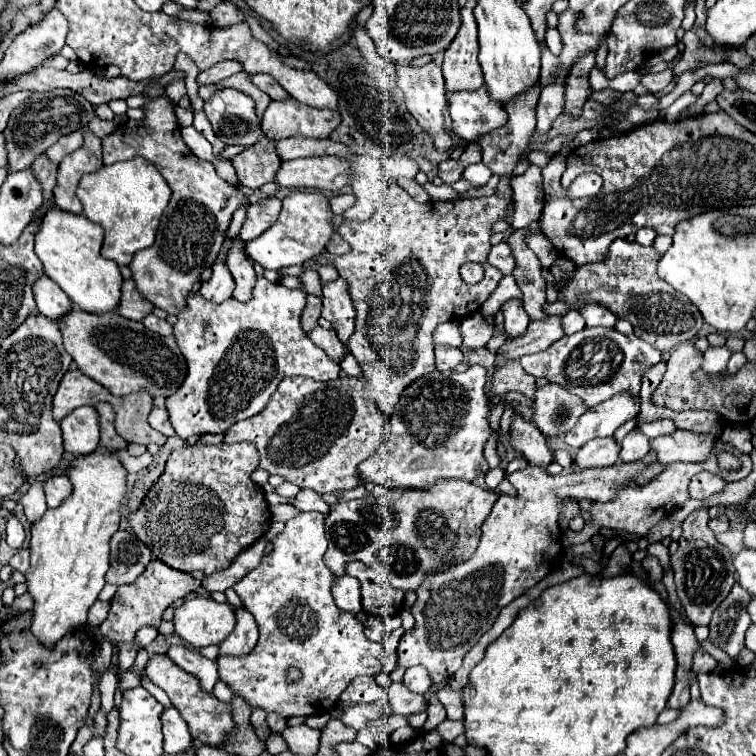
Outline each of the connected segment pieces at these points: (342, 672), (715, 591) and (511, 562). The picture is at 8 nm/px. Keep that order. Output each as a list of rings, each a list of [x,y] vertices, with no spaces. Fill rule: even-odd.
[[[309,511],[289,519],[285,523],[285,529],[271,539],[271,545],[273,551],[261,559],[255,571],[245,575],[233,587],[259,625],[259,643],[245,657],[219,657],[219,679],[233,691],[233,695],[243,697],[251,705],[251,709],[263,709],[265,713],[277,713],[281,717],[309,717],[319,715],[321,711],[329,713],[331,709],[335,709],[339,695],[355,677],[377,675],[381,671],[381,645],[365,637],[363,625],[355,619],[355,615],[339,611],[333,603],[331,583],[335,575],[323,563],[327,537],[321,513]],[[291,665],[297,667],[303,675],[301,681],[293,685],[289,685],[285,679],[285,673]]]
[[[699,509],[691,513],[681,525],[683,535],[679,537],[679,549],[671,555],[677,595],[693,625],[709,625],[713,611],[729,595],[735,583],[731,553],[725,545],[717,541],[715,533],[707,527],[707,521],[709,521],[707,509]]]
[[[649,453],[647,459],[637,461],[637,463],[621,463],[605,469],[583,469],[583,471],[571,471],[571,473],[561,473],[561,475],[549,475],[543,467],[529,465],[523,471],[515,471],[507,476],[507,479],[517,489],[515,497],[499,493],[497,503],[493,505],[491,515],[485,519],[481,525],[481,543],[475,555],[461,563],[451,567],[449,571],[441,575],[429,575],[423,583],[421,589],[417,589],[417,601],[411,607],[411,613],[415,617],[415,627],[405,631],[399,647],[397,647],[397,665],[401,667],[413,667],[413,665],[423,665],[429,669],[429,675],[433,683],[441,683],[461,667],[461,661],[465,653],[479,641],[479,637],[491,629],[495,623],[499,611],[507,607],[513,599],[521,597],[527,589],[531,589],[535,583],[539,583],[553,567],[557,557],[561,555],[561,533],[559,533],[559,511],[563,499],[583,499],[589,497],[591,501],[609,501],[615,497],[615,493],[629,485],[633,477],[641,473],[641,469],[651,461],[655,455]]]

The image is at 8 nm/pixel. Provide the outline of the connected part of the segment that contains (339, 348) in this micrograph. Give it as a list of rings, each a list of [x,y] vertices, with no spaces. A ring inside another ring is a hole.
[[[315,327],[311,333],[309,333],[309,339],[321,347],[329,359],[333,359],[335,363],[339,363],[347,353],[345,353],[345,347],[343,343],[337,339],[337,333],[333,329],[323,329],[323,327]]]

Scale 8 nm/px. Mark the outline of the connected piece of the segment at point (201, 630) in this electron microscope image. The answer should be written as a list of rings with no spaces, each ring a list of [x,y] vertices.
[[[193,597],[175,609],[175,633],[191,647],[201,649],[219,645],[237,625],[229,603],[217,603],[211,597]]]

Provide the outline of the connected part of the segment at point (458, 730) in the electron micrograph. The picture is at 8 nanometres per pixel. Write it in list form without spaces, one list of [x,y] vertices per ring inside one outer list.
[[[447,719],[447,721],[443,721],[443,723],[437,727],[437,731],[439,731],[445,739],[453,741],[457,735],[461,735],[461,733],[465,731],[465,727],[463,727],[463,721],[451,721],[451,719]]]

